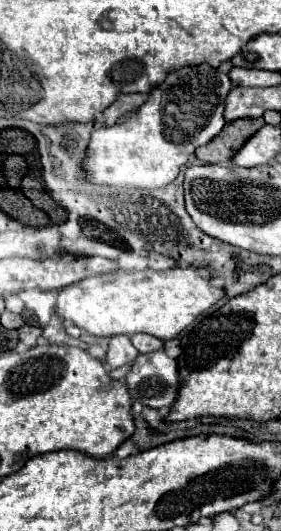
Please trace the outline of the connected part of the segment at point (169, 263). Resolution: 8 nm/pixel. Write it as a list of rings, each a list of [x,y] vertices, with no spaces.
[[[150,253],[148,261],[150,261],[150,267],[152,269],[172,269],[172,267],[176,267],[176,261],[174,259],[164,257],[164,255],[158,255],[158,253]]]

